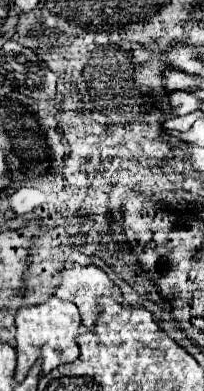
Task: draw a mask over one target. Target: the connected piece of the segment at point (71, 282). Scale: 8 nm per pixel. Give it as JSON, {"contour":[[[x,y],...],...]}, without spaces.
{"contour":[[[73,265],[71,269],[61,269],[61,283],[55,289],[55,295],[67,301],[73,301],[81,313],[83,325],[93,329],[97,317],[95,297],[109,295],[115,301],[123,303],[121,289],[109,279],[109,275],[97,265]]]}

